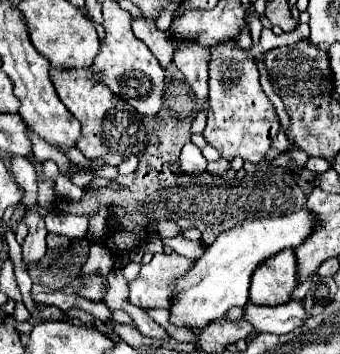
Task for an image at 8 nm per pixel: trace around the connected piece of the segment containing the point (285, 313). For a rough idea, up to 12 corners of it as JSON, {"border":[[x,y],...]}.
{"border":[[304,301],[276,307],[246,305],[258,333],[286,335],[310,317]]}

